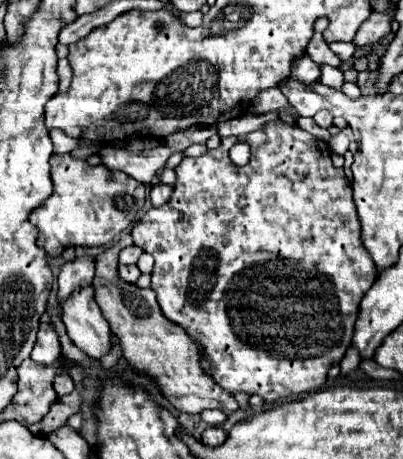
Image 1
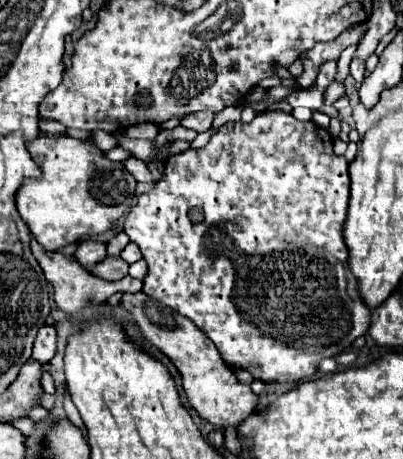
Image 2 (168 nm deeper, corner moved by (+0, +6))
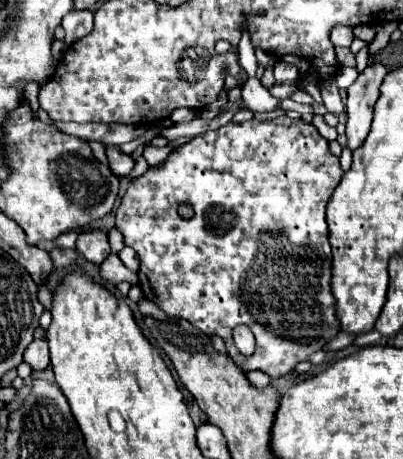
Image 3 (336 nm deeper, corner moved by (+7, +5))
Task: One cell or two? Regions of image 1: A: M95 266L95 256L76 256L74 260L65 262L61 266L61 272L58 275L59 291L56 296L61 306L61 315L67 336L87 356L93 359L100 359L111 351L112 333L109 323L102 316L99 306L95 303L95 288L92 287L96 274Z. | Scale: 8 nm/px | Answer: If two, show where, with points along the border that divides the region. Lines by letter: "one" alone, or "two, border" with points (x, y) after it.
A: two, border (91, 285), (77, 288), (59, 302)

